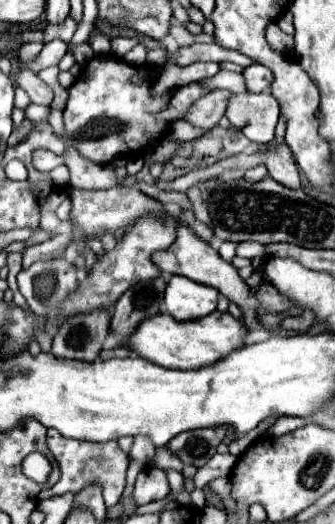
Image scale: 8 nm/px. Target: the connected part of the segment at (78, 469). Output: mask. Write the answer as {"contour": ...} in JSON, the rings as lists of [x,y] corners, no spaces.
{"contour":[[[48,430],[48,448],[54,454],[54,458],[60,464],[60,480],[48,488],[40,492],[40,500],[46,498],[54,498],[54,496],[62,496],[67,492],[78,493],[93,483],[102,486],[104,492],[104,500],[106,500],[106,508],[112,508],[118,504],[124,486],[126,486],[126,468],[128,468],[128,454],[124,454],[118,446],[116,440],[110,440],[106,444],[98,444],[98,442],[86,442],[86,440],[72,440],[72,438],[64,438],[60,432],[56,430]]]}

